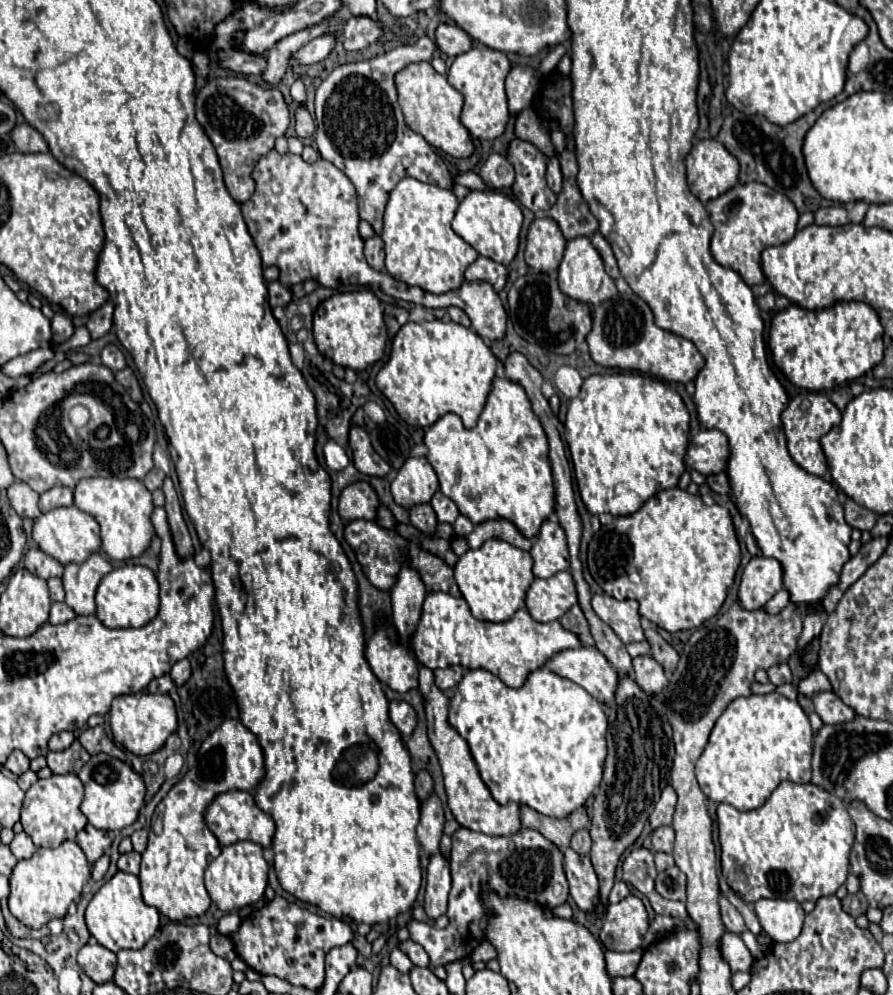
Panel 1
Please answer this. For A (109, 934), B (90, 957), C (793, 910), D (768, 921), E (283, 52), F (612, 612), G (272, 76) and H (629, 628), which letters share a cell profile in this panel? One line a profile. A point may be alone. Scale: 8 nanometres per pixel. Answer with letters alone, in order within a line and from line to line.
A
B
C D
E G
F H

